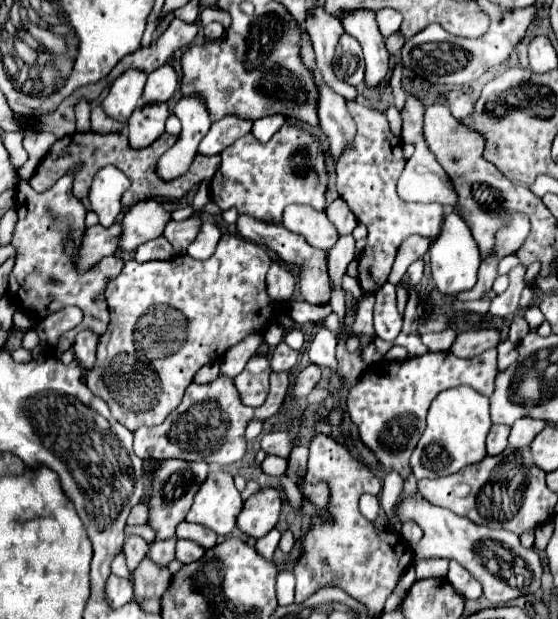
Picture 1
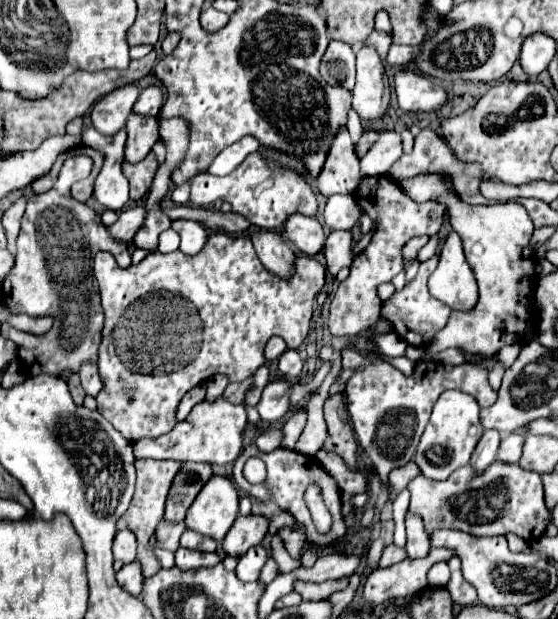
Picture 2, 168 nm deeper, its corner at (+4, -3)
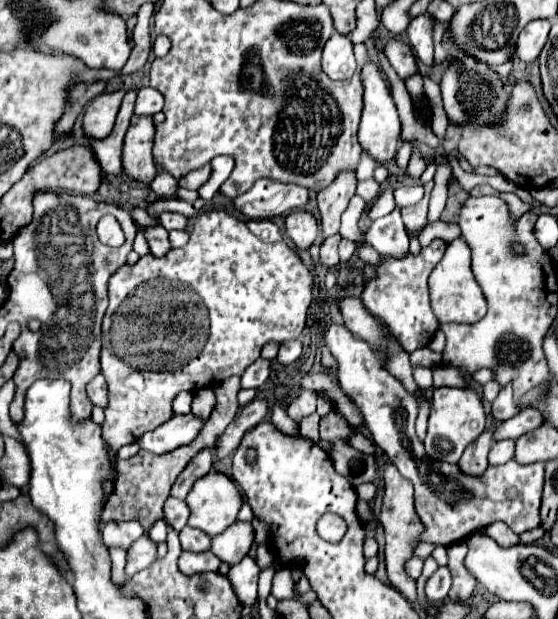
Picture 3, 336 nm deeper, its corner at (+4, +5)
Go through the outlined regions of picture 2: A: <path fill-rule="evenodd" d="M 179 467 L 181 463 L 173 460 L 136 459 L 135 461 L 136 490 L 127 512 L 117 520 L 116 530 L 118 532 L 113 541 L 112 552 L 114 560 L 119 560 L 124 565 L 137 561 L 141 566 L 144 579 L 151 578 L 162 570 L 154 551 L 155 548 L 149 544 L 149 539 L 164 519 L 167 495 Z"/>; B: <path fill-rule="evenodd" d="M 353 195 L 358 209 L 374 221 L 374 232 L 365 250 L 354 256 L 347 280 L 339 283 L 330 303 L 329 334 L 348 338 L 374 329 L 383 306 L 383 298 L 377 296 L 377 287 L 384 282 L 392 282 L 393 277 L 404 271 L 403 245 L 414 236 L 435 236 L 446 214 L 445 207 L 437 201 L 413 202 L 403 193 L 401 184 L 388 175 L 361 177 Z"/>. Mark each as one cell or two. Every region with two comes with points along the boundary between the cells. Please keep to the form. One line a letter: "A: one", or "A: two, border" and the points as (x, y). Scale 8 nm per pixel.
A: two, border (118, 531), (128, 528), (134, 534), (136, 560)
B: one

